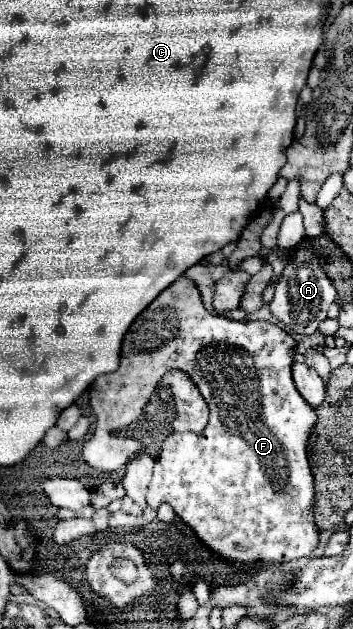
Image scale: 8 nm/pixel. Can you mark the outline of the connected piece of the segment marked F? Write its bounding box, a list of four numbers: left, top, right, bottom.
[90,276,320,564]

